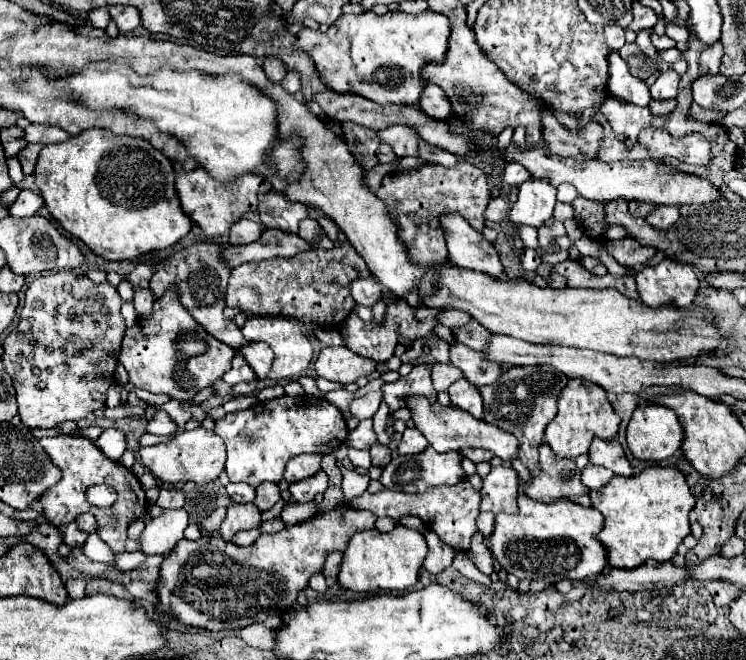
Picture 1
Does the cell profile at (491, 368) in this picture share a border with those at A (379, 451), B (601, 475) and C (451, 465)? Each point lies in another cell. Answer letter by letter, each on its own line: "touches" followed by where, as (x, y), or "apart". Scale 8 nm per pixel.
A: apart
B: apart
C: apart

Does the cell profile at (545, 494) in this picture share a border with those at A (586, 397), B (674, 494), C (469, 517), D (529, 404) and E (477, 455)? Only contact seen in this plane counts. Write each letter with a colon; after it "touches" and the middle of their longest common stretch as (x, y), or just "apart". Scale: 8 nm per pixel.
A: touches (555, 453)
B: touches (590, 499)
C: apart
D: touches (539, 460)
E: apart

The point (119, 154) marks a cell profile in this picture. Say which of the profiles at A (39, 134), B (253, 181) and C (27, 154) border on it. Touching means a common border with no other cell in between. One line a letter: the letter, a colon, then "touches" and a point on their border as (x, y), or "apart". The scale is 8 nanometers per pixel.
A: touches (58, 142)
B: touches (178, 196)
C: touches (37, 159)

